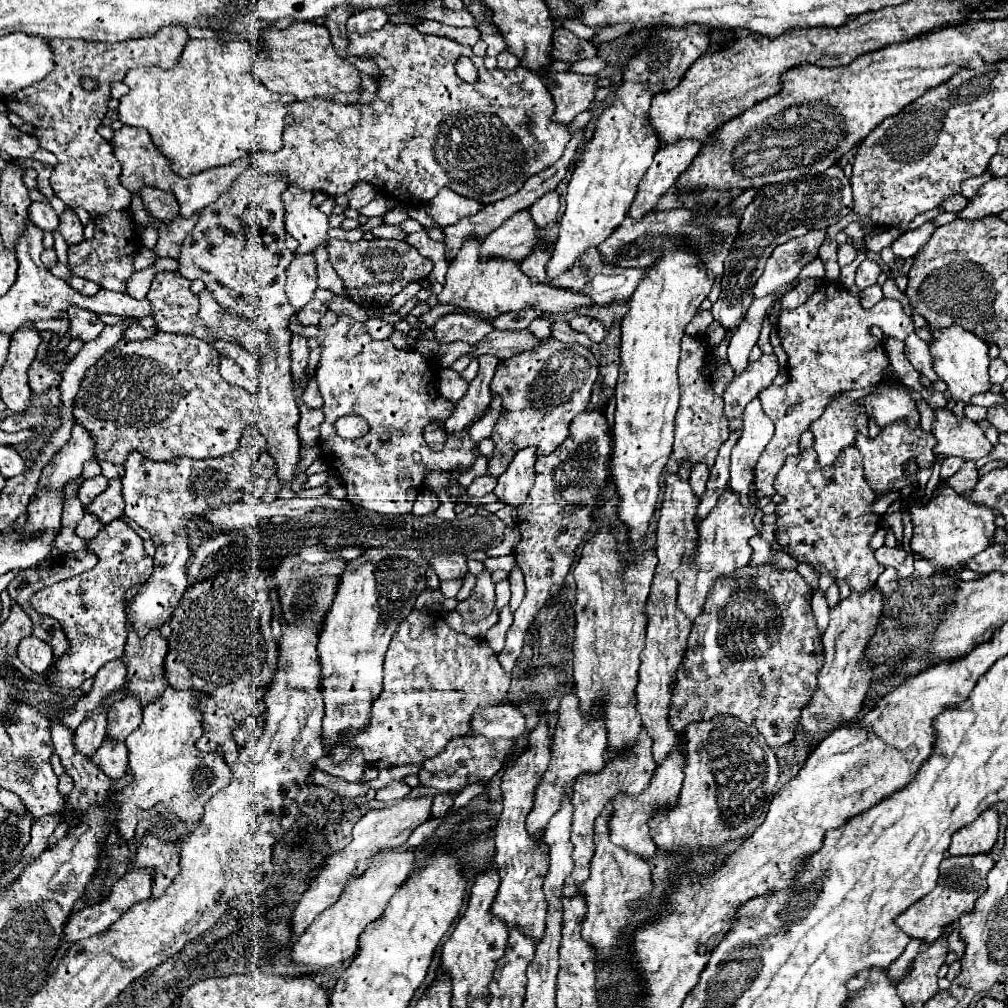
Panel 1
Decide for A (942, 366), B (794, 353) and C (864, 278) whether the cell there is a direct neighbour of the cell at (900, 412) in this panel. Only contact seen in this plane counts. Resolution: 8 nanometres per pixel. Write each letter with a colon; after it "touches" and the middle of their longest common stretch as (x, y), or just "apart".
A: apart
B: touches (877, 382)
C: apart

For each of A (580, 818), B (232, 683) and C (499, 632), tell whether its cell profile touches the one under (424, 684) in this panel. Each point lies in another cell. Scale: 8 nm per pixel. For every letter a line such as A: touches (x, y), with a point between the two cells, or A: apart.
A: apart
B: apart
C: touches (490, 647)

